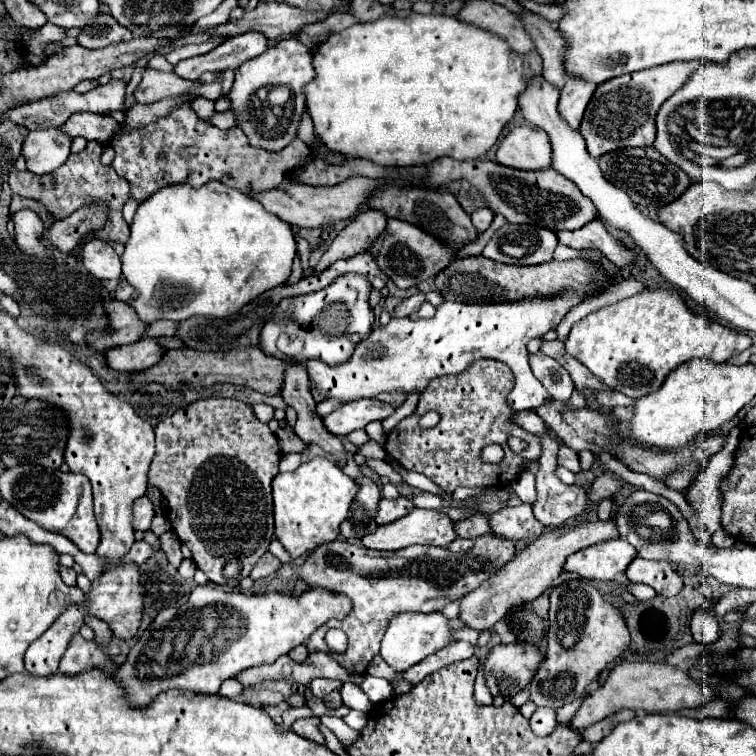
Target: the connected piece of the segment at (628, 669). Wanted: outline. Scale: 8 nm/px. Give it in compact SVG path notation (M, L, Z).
M620 663L610 671L606 683L584 699L570 727L582 731L622 709L644 713L676 713L680 709L700 709L708 699L714 697L718 697L716 689L706 689L688 671L682 671L668 663Z

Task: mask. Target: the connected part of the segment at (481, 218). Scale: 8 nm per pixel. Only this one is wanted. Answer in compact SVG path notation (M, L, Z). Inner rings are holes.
M488 207L476 209L476 211L474 211L470 217L472 217L472 223L474 223L474 227L476 227L476 229L480 229L480 233L482 233L482 231L486 231L486 229L490 227L492 219L494 219L494 217L492 217L492 211L490 211Z

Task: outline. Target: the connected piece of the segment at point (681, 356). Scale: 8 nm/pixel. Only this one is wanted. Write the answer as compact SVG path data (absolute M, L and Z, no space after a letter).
M648 289L606 305L580 319L564 341L566 353L578 359L608 389L632 399L656 391L664 379L690 359L726 363L752 345L750 335L722 327L702 315L688 311L678 293Z

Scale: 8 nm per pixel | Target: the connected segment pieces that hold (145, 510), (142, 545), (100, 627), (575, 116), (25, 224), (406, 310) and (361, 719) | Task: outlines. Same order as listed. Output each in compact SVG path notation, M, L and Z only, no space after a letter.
M148 497L136 499L134 507L132 507L132 513L134 513L134 531L150 529L150 521L154 517L154 507L152 507Z
M138 541L130 547L130 551L118 561L120 565L126 565L126 563L134 563L134 565L142 565L148 557L152 555L152 547L146 543L146 541Z
M86 615L85 623L94 631L97 644L107 643L111 638L111 631L106 622L99 620L98 617L92 617L92 615Z
M568 77L568 81L564 83L564 89L560 91L558 111L572 129L580 127L584 109L588 105L588 101L592 99L594 91L596 91L596 83L584 79L584 77Z
M20 209L16 213L12 213L12 221L14 221L14 239L16 245L30 255L40 255L46 257L48 251L44 247L44 243L40 241L40 237L44 235L44 223L38 217L38 213L34 213L32 209Z
M418 293L418 295L412 295L410 299L400 301L400 303L396 305L396 309L394 309L394 317L408 317L408 315L416 313L418 307L420 307L420 303L422 303L424 299L426 299L424 293Z
M350 711L350 713L344 717L344 723L350 725L352 729L356 729L356 731L362 731L364 725L368 723L368 719L366 719L366 713L362 713L362 711Z

